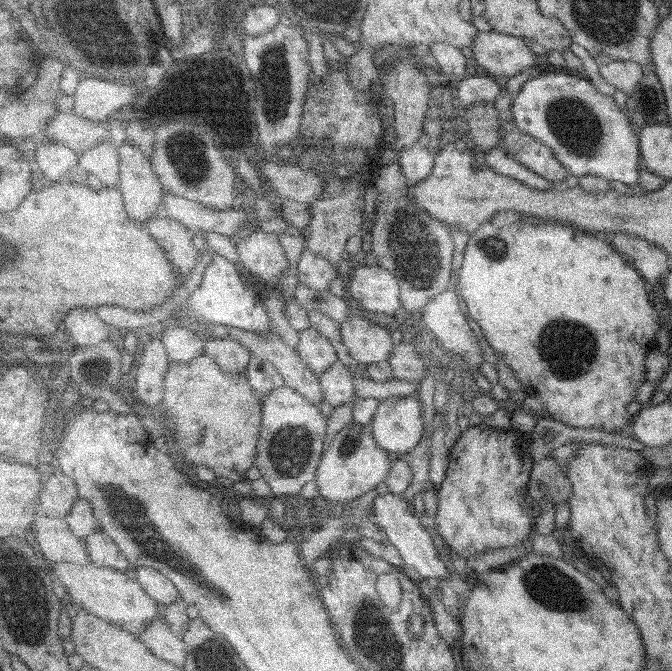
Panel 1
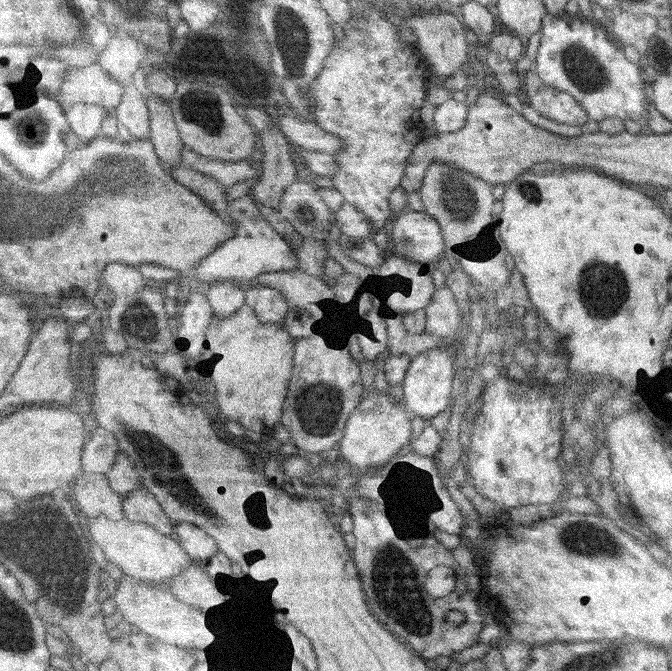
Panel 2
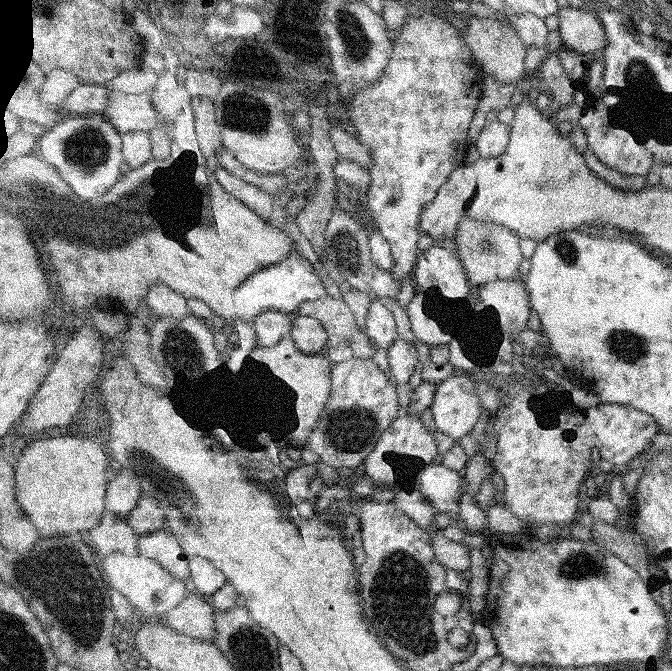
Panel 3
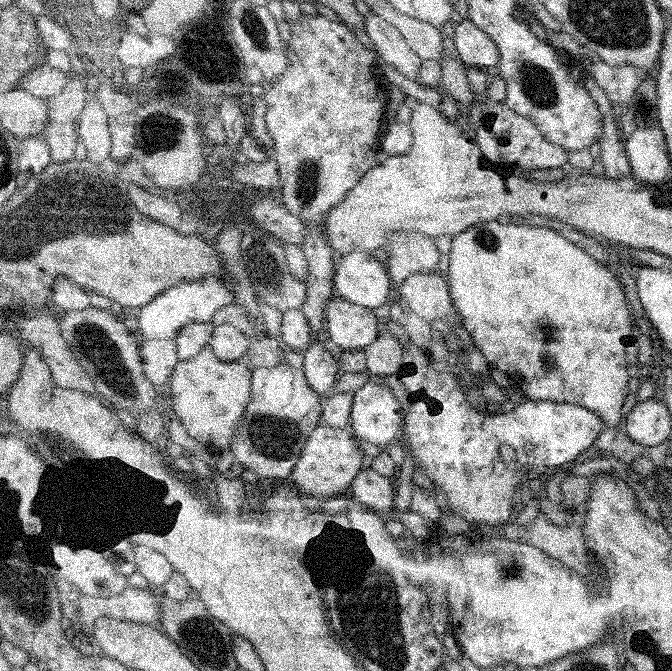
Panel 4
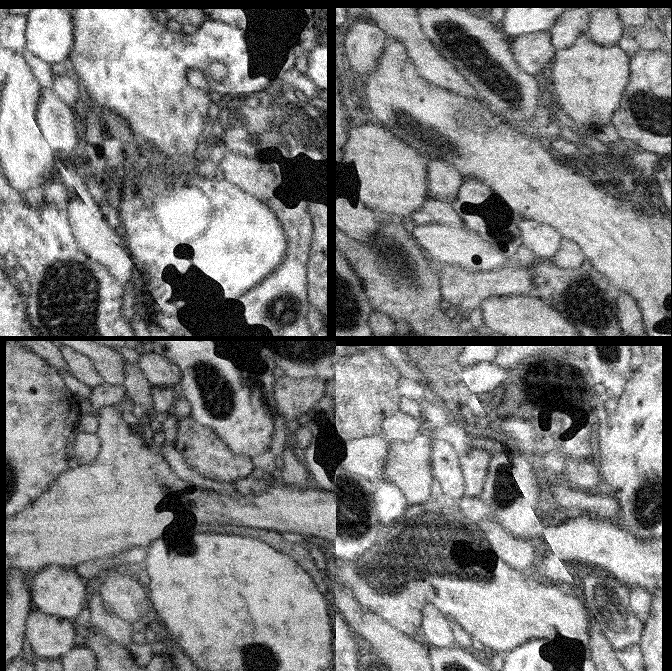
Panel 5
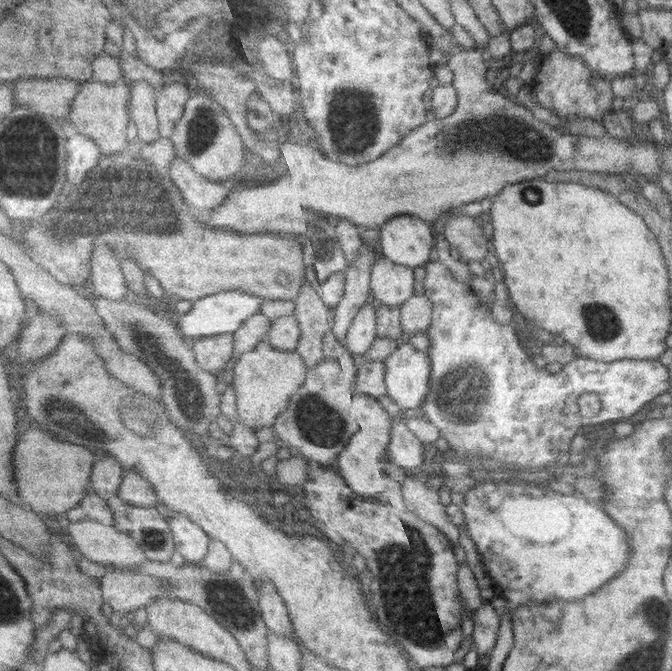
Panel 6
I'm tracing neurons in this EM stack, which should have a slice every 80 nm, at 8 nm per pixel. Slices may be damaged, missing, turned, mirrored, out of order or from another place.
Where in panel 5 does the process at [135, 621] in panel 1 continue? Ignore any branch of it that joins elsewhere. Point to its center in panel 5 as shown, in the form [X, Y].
[448, 244]

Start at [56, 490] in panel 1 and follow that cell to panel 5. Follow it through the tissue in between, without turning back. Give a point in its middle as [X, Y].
[445, 179]

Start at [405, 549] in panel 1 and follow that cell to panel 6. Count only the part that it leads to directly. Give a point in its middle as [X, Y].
[407, 452]

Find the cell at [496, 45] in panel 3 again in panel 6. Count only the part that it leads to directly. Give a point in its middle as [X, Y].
[438, 2]

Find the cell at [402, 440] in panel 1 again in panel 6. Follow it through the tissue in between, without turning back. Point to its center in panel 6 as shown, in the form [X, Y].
[409, 373]

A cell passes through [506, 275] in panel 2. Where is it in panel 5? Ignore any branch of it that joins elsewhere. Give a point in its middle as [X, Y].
[122, 592]

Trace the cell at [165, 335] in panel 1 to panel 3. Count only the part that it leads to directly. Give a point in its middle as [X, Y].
[272, 326]

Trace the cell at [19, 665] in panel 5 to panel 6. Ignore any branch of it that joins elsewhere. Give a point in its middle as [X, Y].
[363, 334]

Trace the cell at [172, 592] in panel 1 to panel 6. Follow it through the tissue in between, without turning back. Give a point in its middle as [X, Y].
[192, 541]

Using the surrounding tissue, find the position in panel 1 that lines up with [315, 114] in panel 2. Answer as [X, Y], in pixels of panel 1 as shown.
[288, 153]

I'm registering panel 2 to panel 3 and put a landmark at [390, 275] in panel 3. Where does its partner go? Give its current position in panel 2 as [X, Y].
[362, 243]

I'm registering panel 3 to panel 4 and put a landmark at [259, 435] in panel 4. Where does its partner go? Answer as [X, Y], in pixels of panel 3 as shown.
[335, 428]

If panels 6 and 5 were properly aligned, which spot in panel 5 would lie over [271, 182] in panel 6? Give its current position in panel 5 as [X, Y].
[558, 519]

